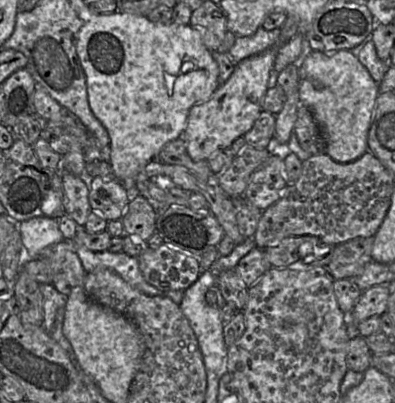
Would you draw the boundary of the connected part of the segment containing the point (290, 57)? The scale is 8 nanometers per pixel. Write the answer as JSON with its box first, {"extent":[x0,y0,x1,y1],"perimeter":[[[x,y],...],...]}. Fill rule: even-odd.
{"extent":[268,33,312,88],"perimeter":[[[296,33],[278,49],[275,63],[270,73],[268,88],[277,85],[278,75],[286,66],[295,64],[299,68],[304,58],[312,51],[305,34]]]}

